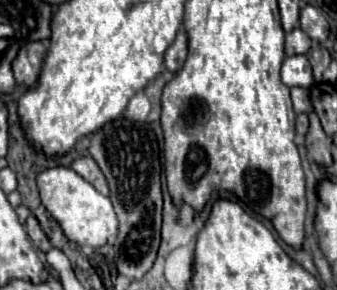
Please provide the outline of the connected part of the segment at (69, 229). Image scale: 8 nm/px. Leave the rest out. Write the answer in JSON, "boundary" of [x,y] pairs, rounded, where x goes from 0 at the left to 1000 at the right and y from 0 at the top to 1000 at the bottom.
{"boundary":[[[148,576],[107,610],[125,707],[178,769],[196,817],[231,845],[303,852],[332,810],[350,803],[350,755],[320,679],[291,666],[261,624],[249,624],[214,576]]]}

